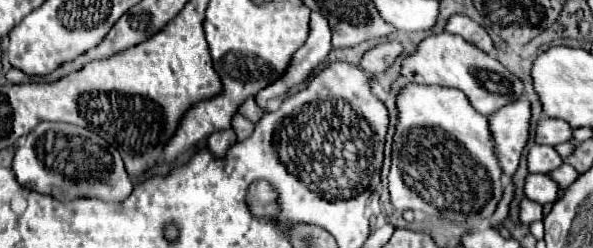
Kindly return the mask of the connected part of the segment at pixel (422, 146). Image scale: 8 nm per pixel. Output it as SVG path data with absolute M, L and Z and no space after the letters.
M409 84L397 98L399 124L393 142L393 164L389 172L391 204L403 210L421 210L429 216L443 216L451 222L465 222L469 216L489 218L503 194L501 166L495 156L495 140L489 122L479 114L469 98L457 88Z

